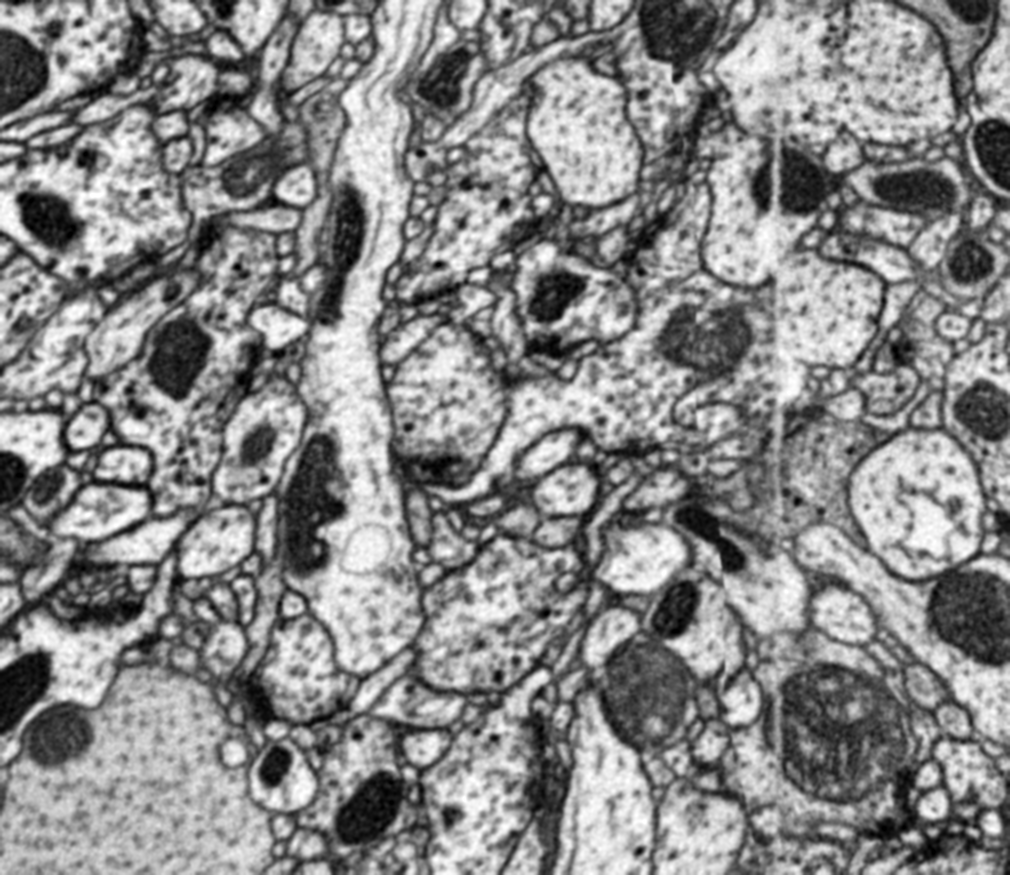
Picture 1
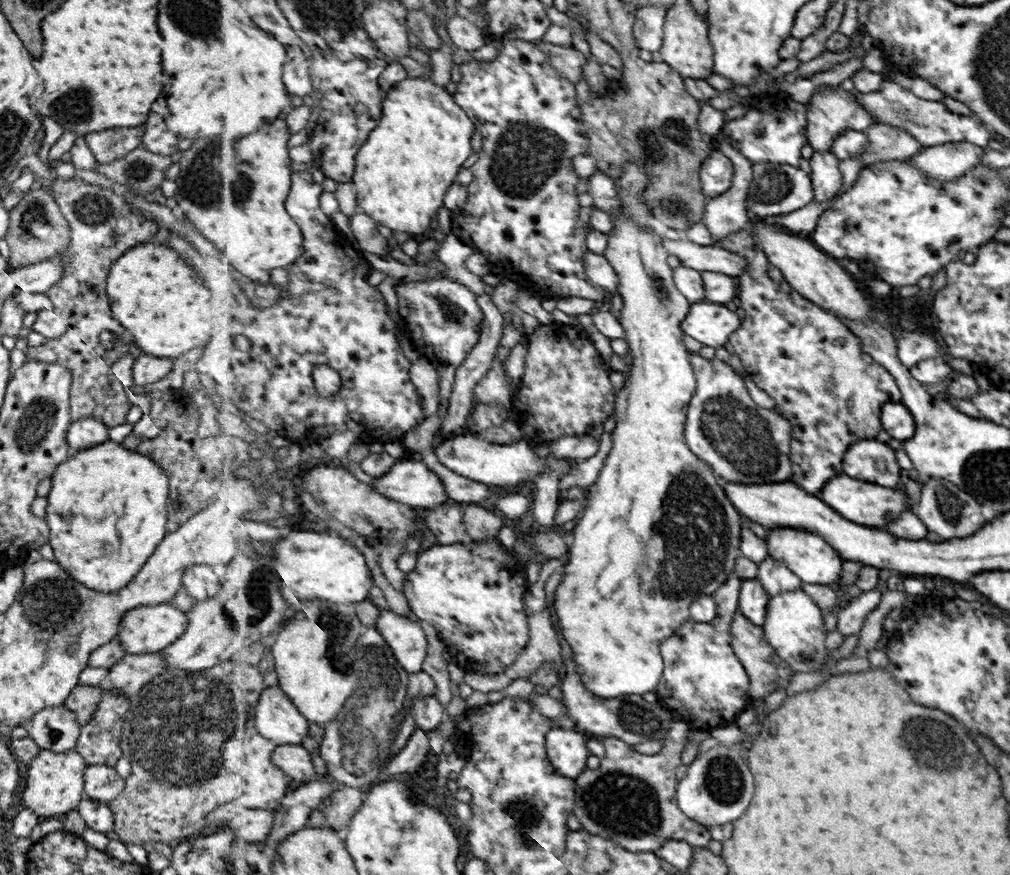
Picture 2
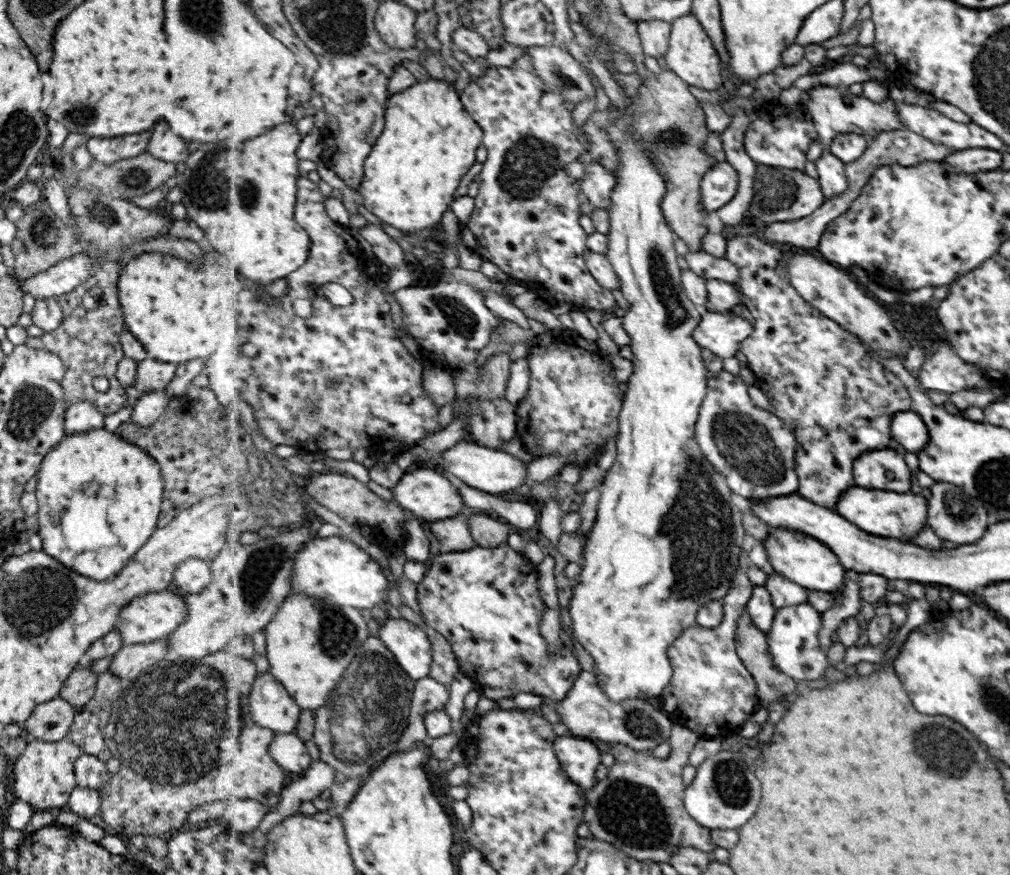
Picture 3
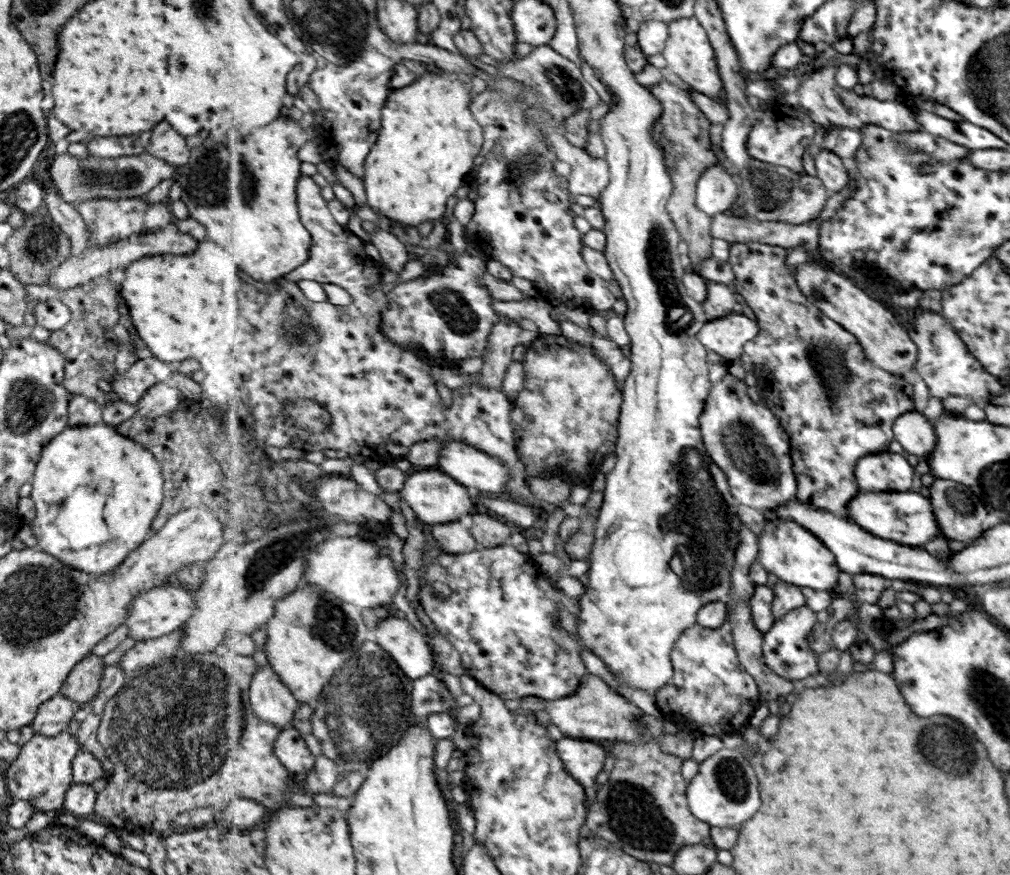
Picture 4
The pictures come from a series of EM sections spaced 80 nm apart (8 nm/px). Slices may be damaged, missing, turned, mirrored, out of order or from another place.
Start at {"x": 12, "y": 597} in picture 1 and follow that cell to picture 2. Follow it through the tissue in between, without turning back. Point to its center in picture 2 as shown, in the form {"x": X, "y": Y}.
{"x": 1008, "y": 590}

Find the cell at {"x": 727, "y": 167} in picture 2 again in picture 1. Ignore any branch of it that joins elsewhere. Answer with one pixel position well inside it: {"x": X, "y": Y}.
{"x": 295, "y": 186}

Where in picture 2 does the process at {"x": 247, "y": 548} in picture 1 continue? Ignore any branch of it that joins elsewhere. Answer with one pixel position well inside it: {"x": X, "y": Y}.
{"x": 810, "y": 557}

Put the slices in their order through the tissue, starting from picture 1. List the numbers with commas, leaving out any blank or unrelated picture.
1, 4, 3, 2

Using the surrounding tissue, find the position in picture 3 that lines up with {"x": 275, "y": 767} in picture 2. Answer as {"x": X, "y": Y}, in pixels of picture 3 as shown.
{"x": 268, "y": 760}

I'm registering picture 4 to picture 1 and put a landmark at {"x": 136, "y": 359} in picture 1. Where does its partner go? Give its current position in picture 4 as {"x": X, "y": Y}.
{"x": 872, "y": 369}

